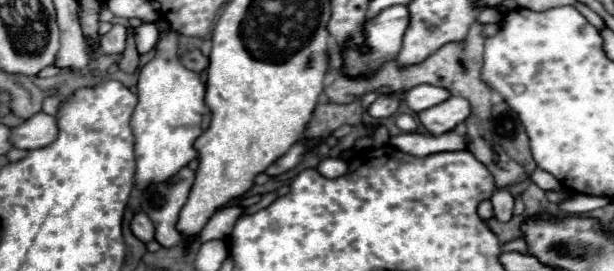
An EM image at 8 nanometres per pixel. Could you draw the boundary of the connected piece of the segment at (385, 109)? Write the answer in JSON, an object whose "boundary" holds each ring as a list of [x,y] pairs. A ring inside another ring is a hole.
{"boundary":[[[389,93],[389,95],[381,95],[375,99],[375,103],[367,109],[367,113],[375,119],[383,119],[383,117],[391,117],[395,115],[397,107],[401,101],[401,93]]]}

